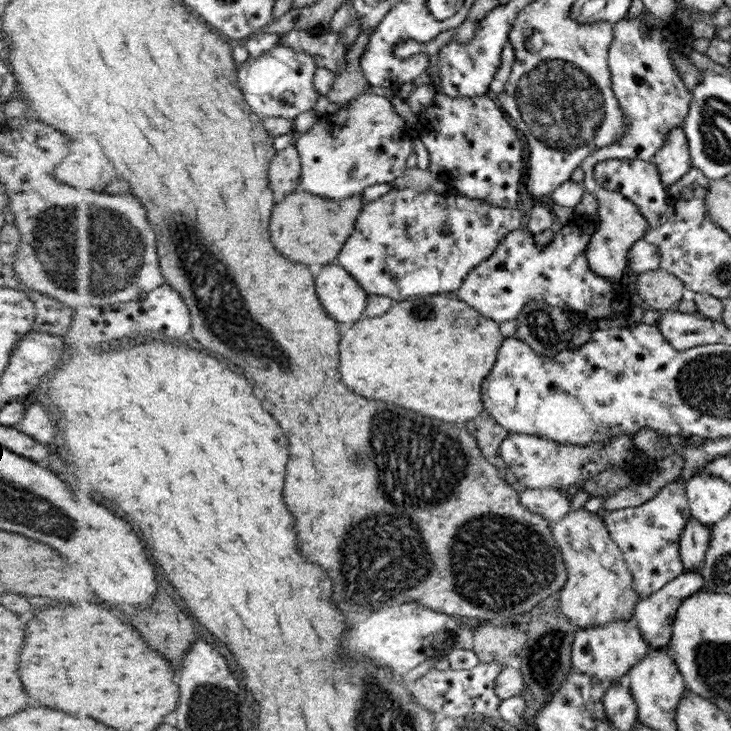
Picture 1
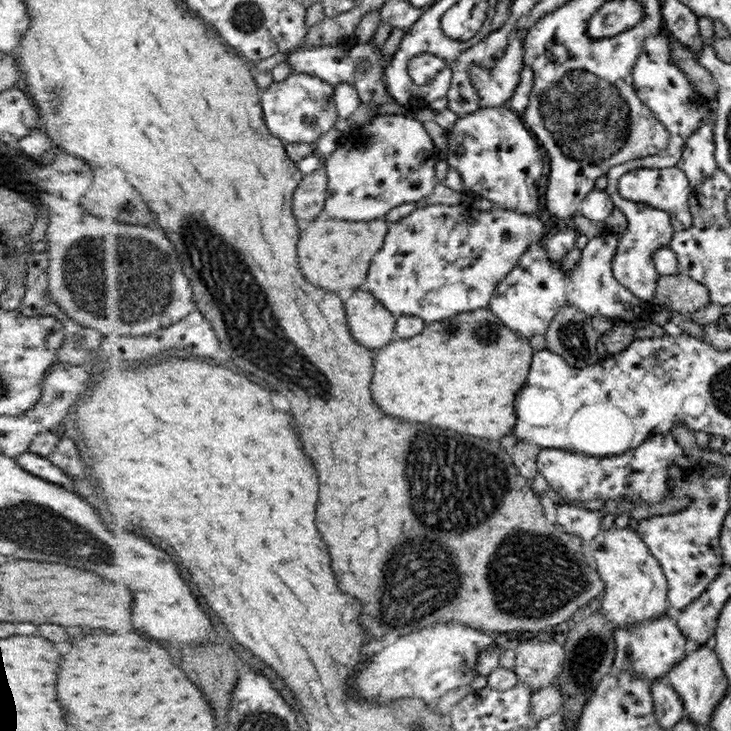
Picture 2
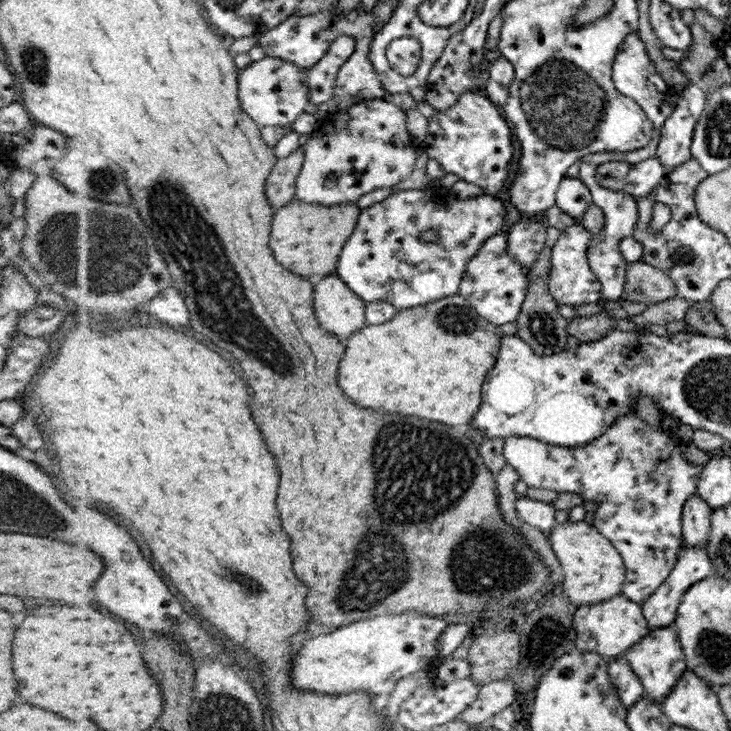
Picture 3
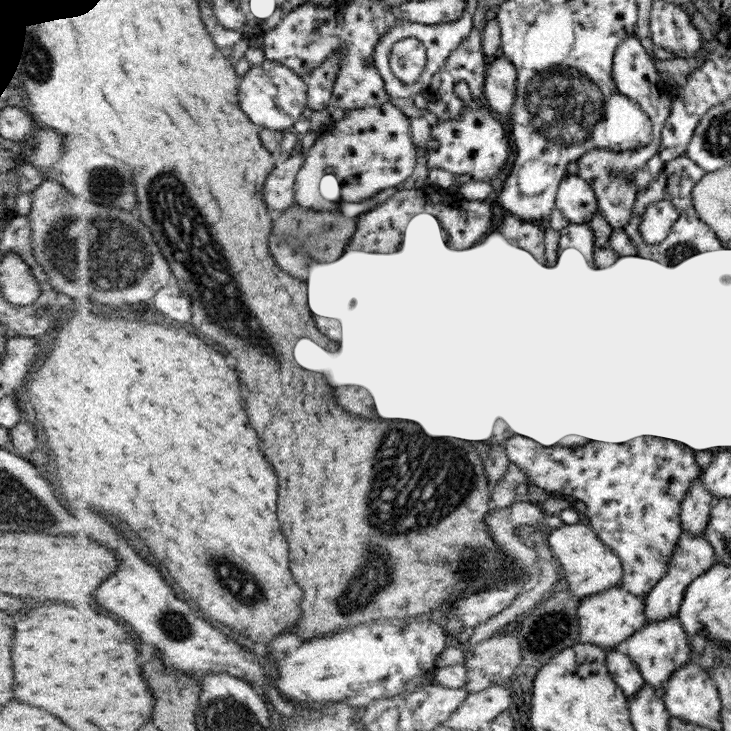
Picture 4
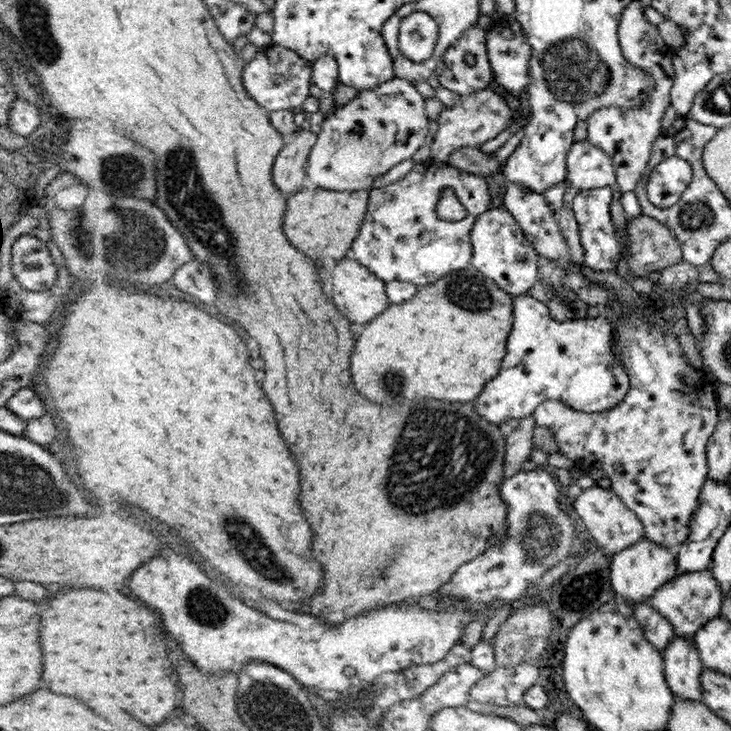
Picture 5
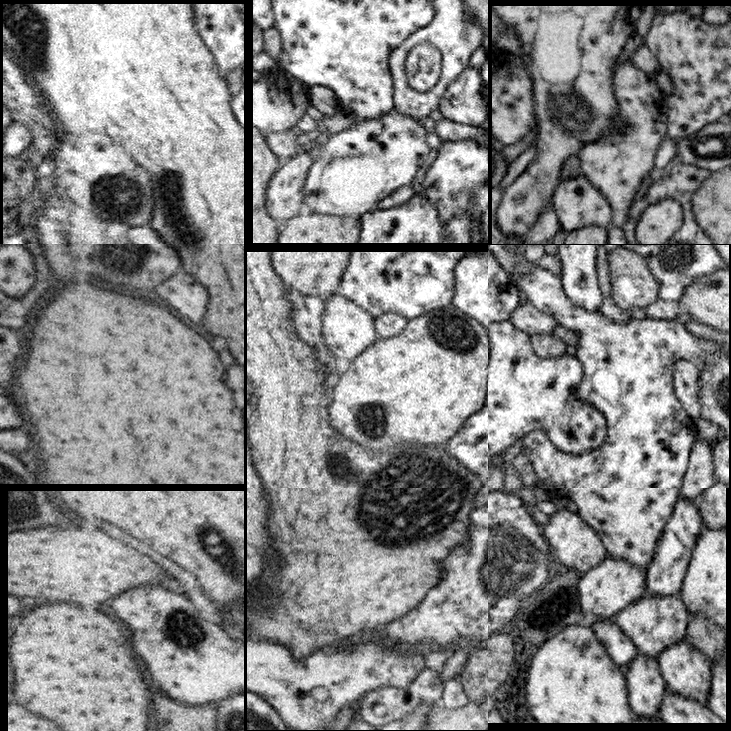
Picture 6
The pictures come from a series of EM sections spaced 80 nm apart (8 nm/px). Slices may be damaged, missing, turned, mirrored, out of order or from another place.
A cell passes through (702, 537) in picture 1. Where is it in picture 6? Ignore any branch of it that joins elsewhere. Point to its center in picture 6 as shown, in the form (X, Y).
(701, 479)

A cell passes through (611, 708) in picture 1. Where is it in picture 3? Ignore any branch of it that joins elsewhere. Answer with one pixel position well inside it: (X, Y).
(625, 682)

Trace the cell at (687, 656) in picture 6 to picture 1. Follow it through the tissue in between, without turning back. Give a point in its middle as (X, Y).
(698, 719)

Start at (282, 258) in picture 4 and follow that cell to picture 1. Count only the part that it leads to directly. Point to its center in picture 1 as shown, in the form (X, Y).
(312, 229)

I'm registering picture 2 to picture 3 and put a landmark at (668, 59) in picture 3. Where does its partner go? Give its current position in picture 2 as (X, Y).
(690, 67)

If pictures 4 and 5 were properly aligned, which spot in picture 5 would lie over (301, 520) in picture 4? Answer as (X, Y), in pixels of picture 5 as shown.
(326, 497)

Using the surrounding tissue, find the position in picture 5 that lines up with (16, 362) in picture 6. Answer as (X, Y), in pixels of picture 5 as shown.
(35, 354)

